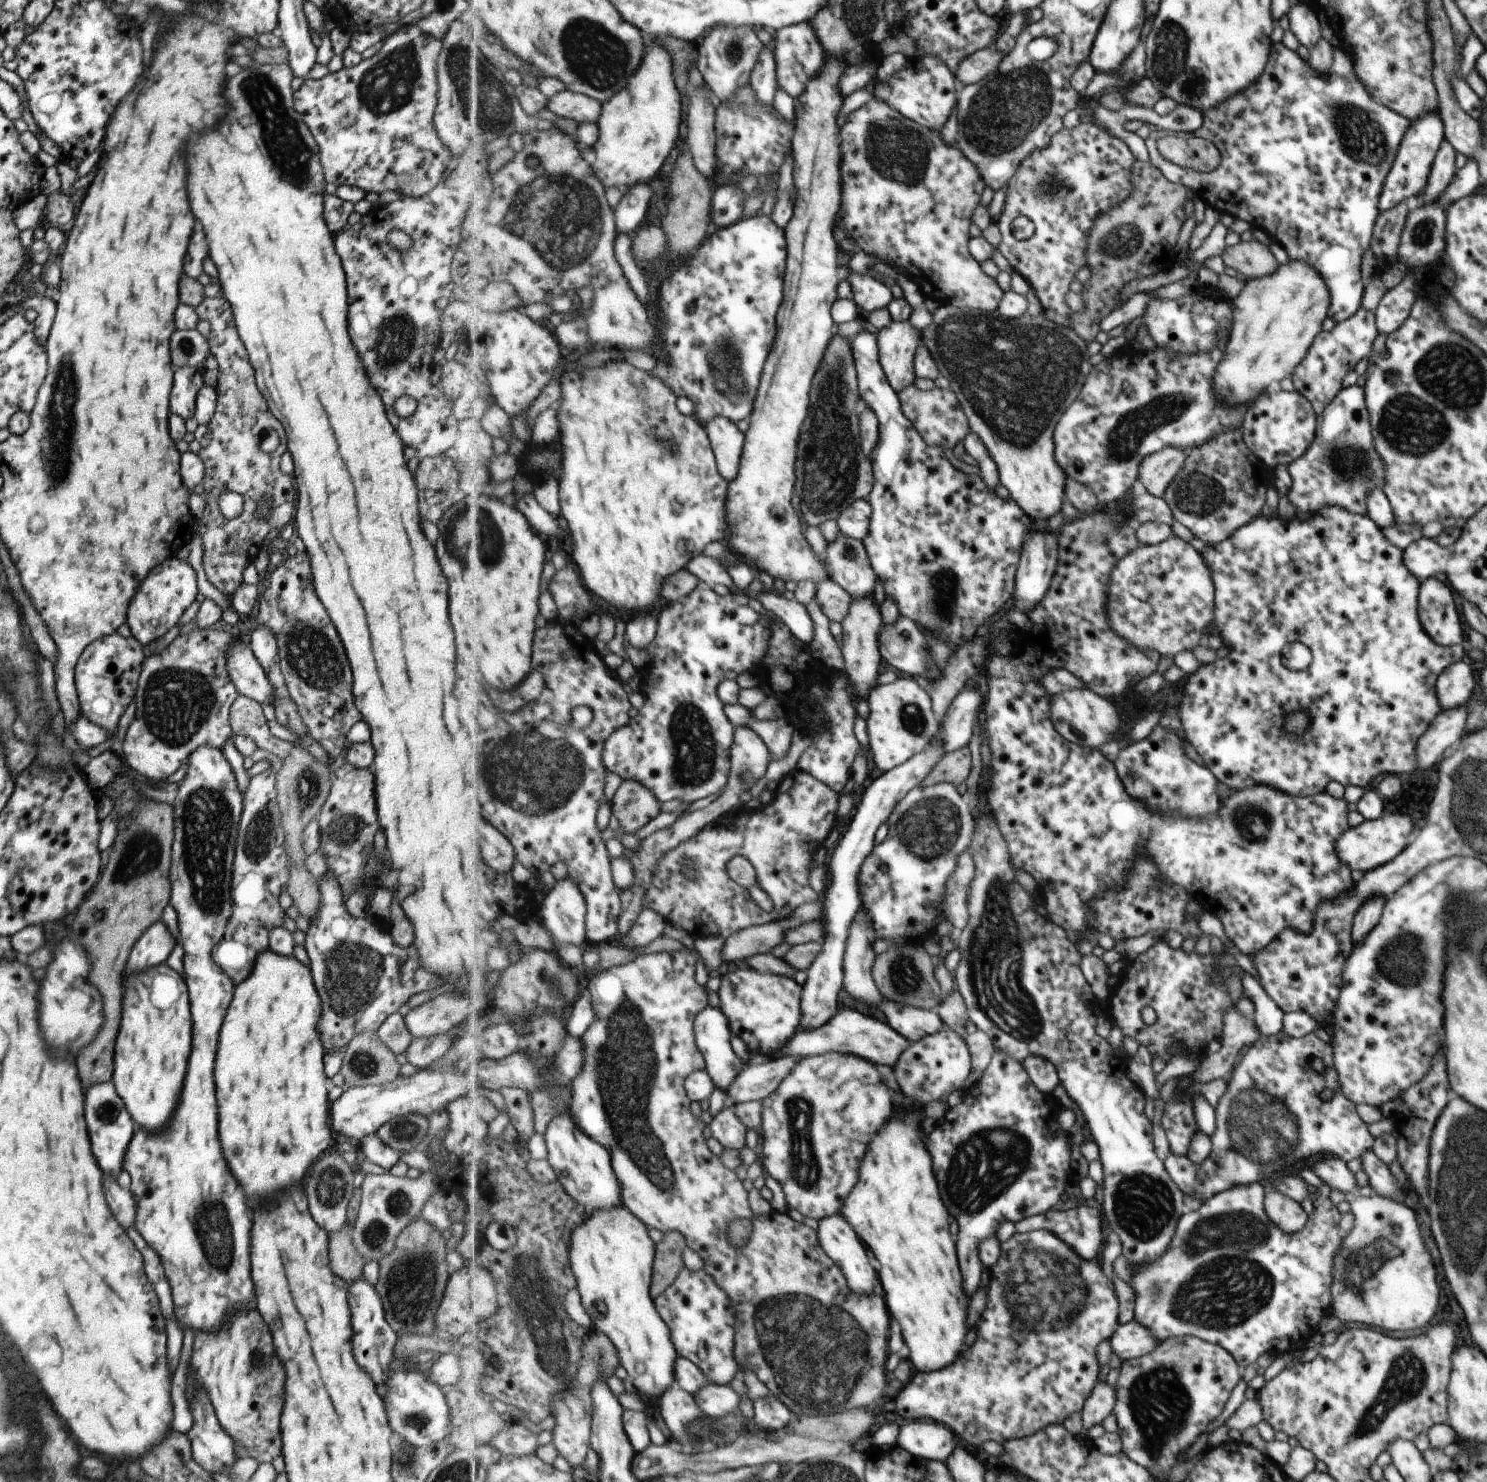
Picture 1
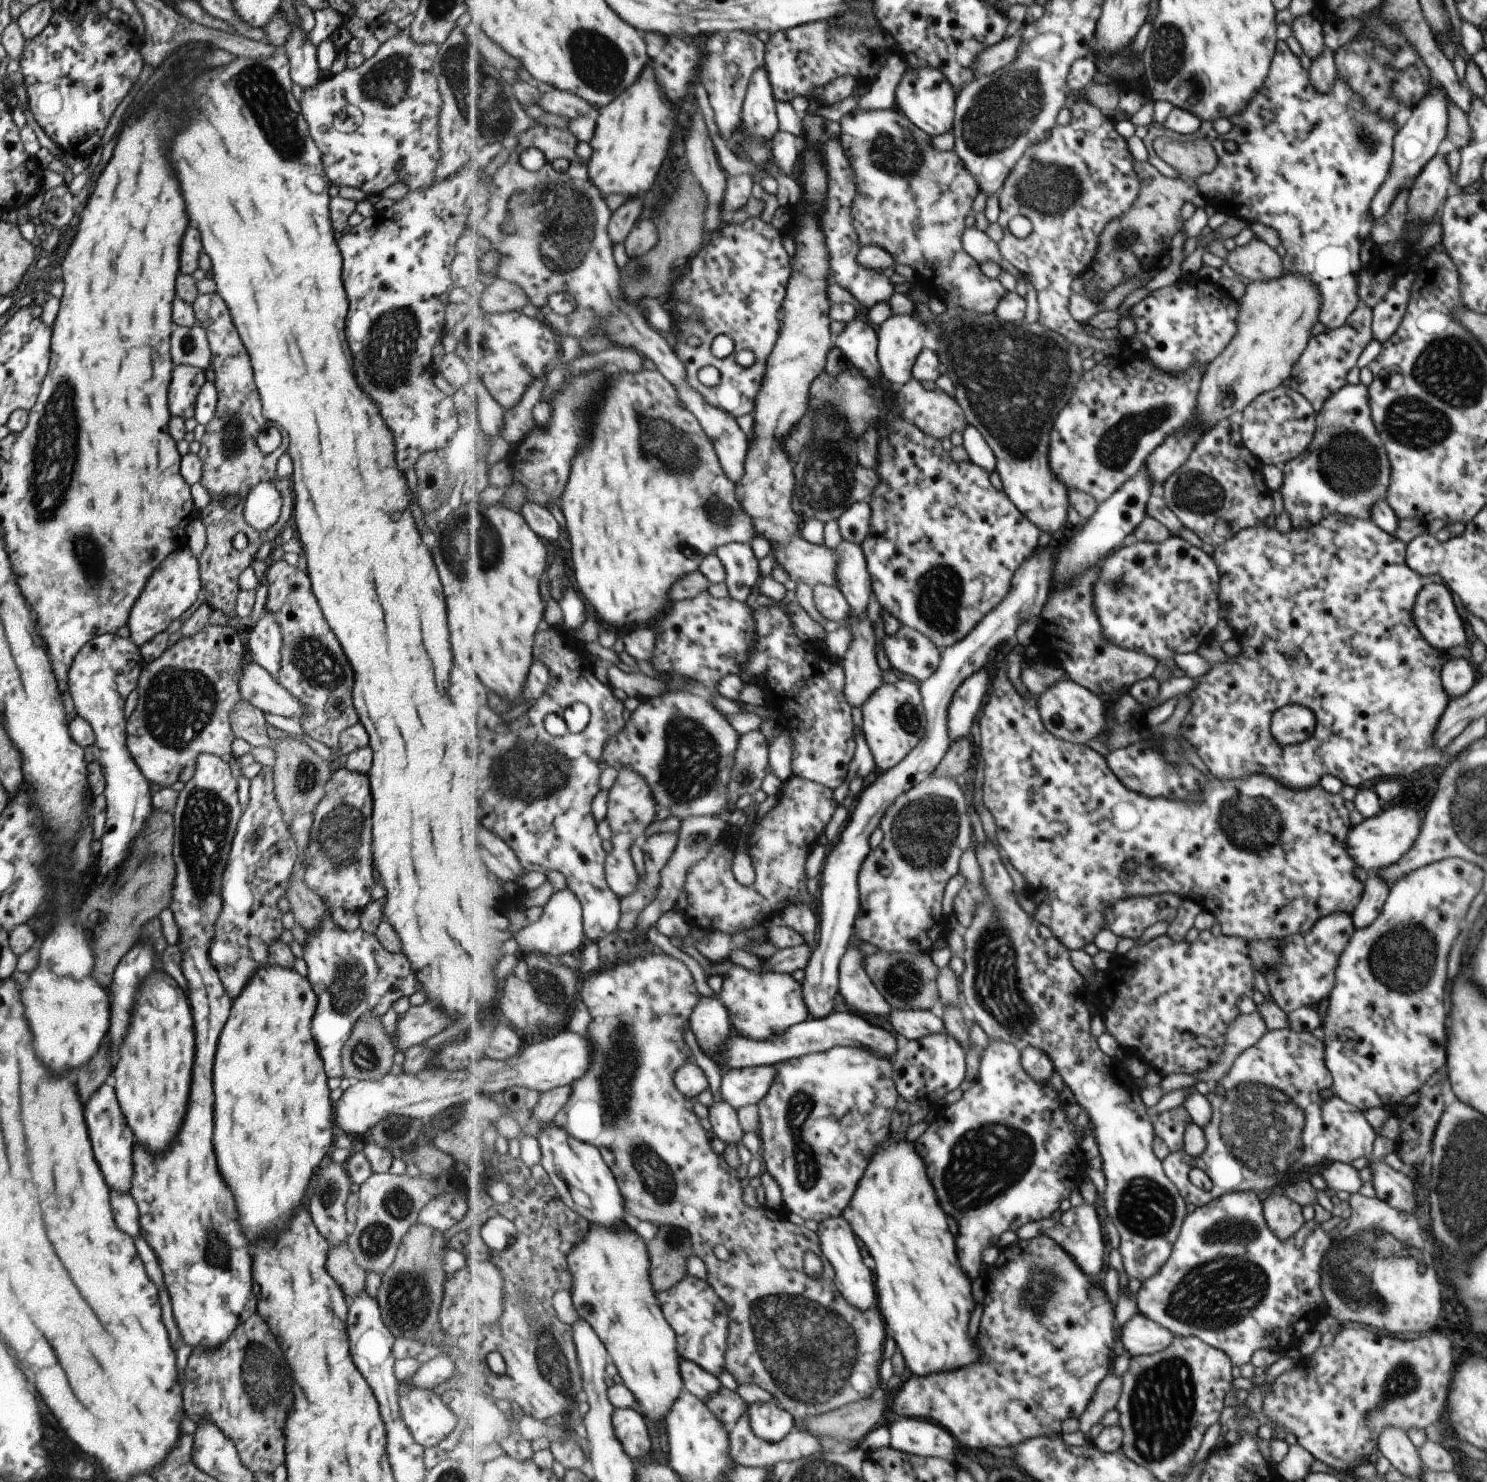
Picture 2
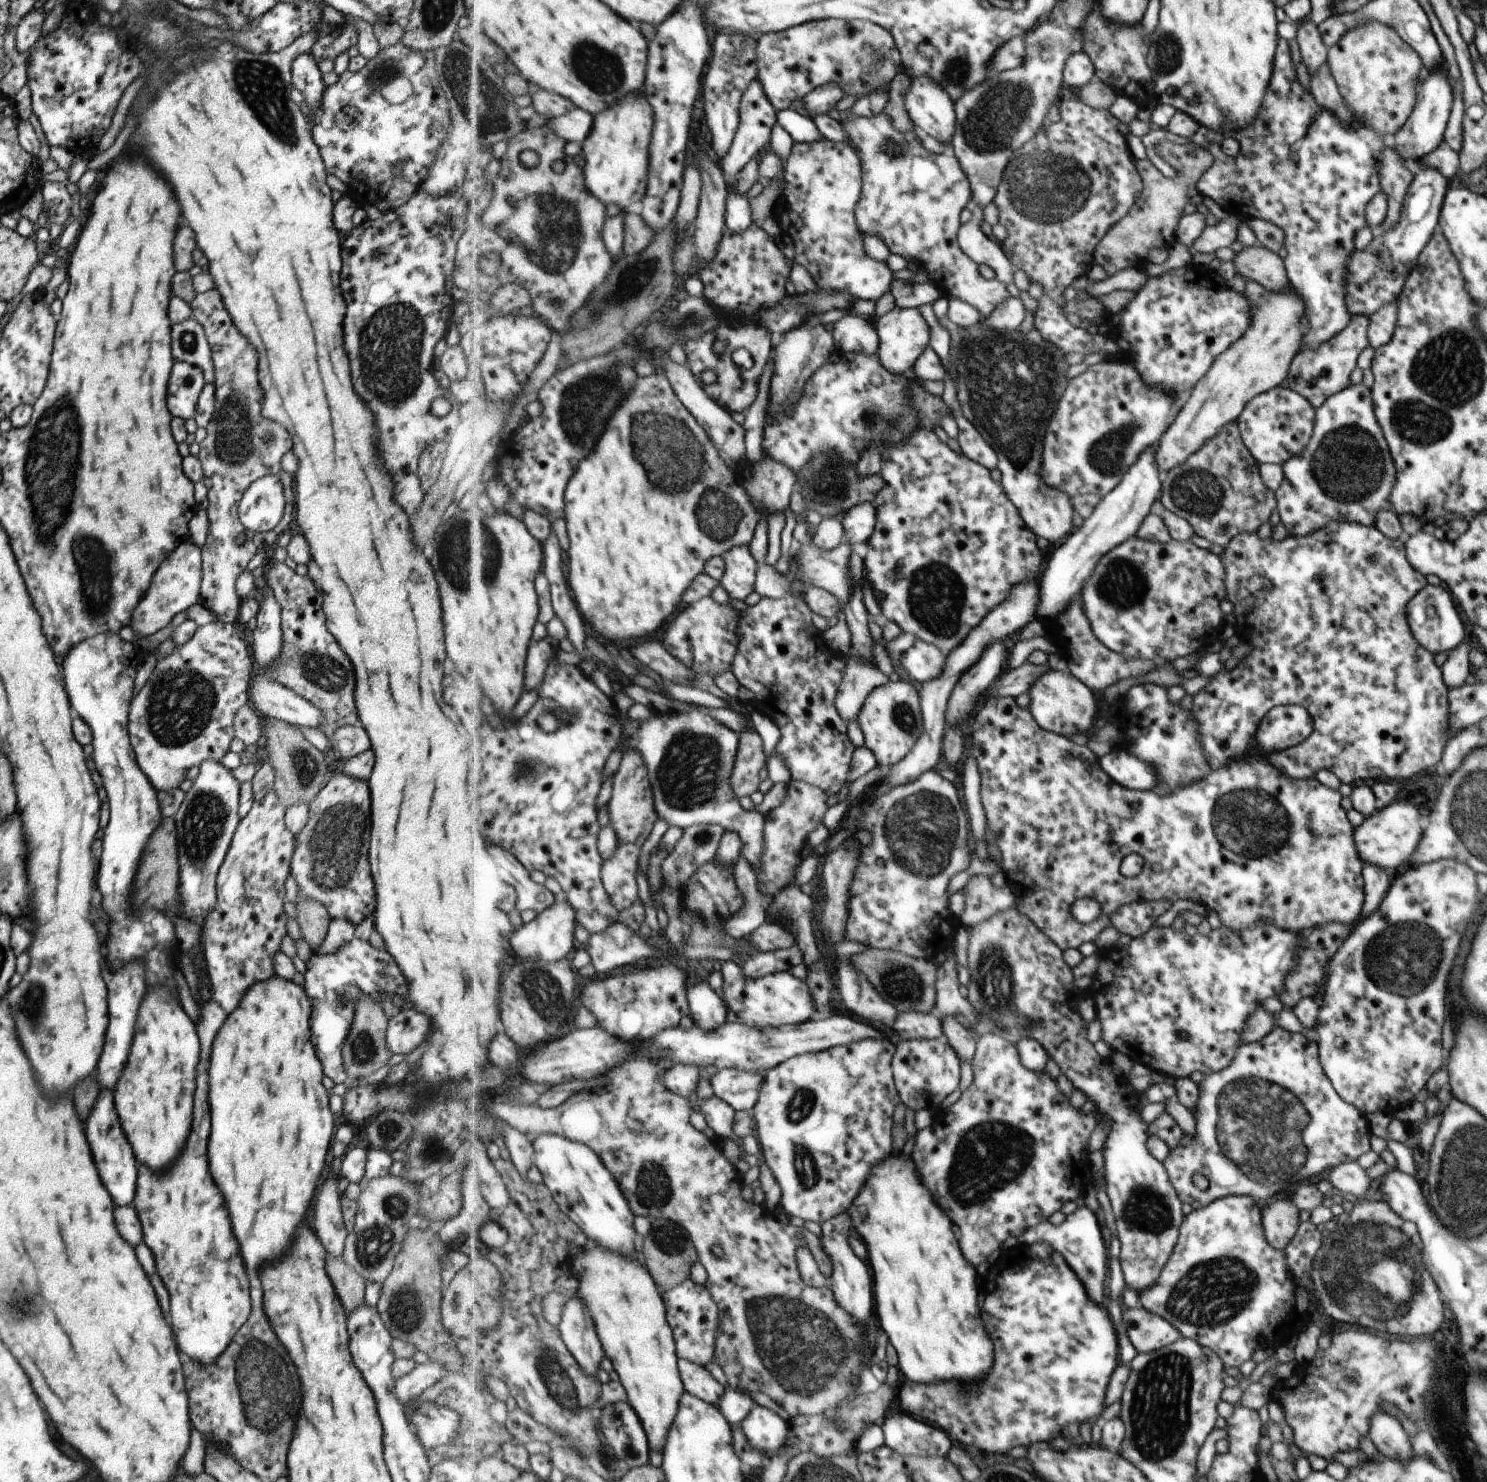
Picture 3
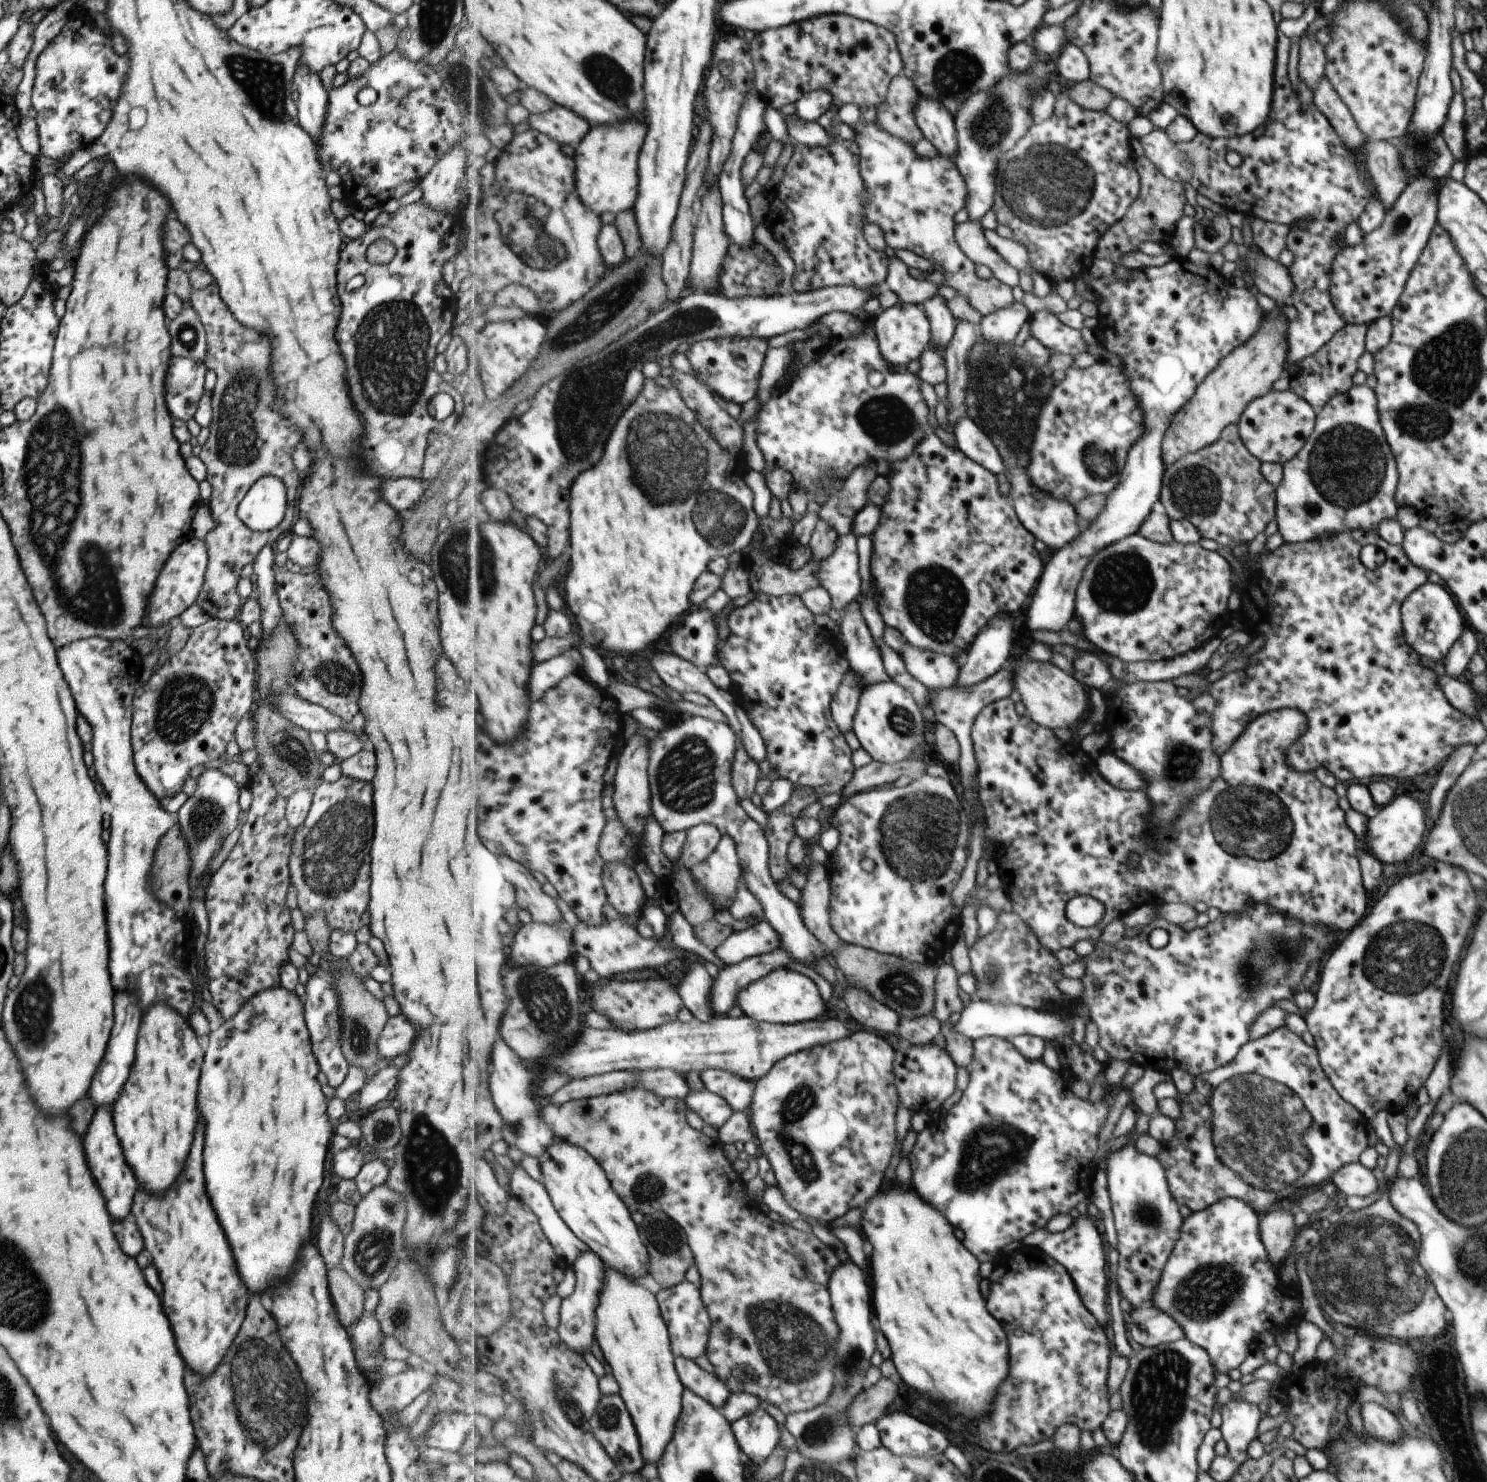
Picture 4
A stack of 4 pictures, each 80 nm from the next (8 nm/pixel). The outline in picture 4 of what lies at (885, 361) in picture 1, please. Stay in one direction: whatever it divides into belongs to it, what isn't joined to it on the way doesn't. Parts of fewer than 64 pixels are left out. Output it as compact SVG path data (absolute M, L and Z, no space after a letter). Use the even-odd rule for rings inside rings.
M899 302L892 308L884 310L875 321L877 341L885 360L897 367L907 366L913 360L920 360L932 342L932 326L925 312L925 307L919 304Z

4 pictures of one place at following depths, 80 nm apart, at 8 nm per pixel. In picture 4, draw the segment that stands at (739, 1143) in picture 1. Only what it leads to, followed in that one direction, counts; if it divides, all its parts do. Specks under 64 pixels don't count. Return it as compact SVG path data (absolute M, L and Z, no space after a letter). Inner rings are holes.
M708 1089L701 1090L701 1092L689 1092L685 1102L687 1102L689 1110L695 1112L703 1122L716 1130L724 1126L735 1112L725 1098L710 1092Z

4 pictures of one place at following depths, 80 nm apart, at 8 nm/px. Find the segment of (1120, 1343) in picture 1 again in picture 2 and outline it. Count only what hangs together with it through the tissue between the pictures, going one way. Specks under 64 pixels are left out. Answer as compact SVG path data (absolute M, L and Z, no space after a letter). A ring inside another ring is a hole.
M1139 1312L1134 1314L1121 1329L1121 1342L1124 1348L1133 1354L1133 1357L1164 1350L1175 1338L1169 1330L1165 1330L1163 1326L1155 1324L1153 1320L1145 1318Z

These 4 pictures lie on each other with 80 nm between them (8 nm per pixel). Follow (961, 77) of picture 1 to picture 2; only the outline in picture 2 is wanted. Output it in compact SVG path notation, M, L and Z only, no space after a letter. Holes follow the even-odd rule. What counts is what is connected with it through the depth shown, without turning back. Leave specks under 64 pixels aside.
M1019 31L996 47L988 48L977 59L976 67L973 68L976 77L993 75L995 72L1005 68L1005 66L1009 66L1013 60L1017 60L1017 56L1021 52L1021 44L1023 44L1023 36Z

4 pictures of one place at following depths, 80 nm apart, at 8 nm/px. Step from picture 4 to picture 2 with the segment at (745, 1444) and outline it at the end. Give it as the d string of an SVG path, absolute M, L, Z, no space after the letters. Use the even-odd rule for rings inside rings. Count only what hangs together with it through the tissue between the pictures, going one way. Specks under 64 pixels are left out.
M778 1402L751 1405L749 1422L755 1436L765 1442L781 1442L797 1427L797 1420Z

